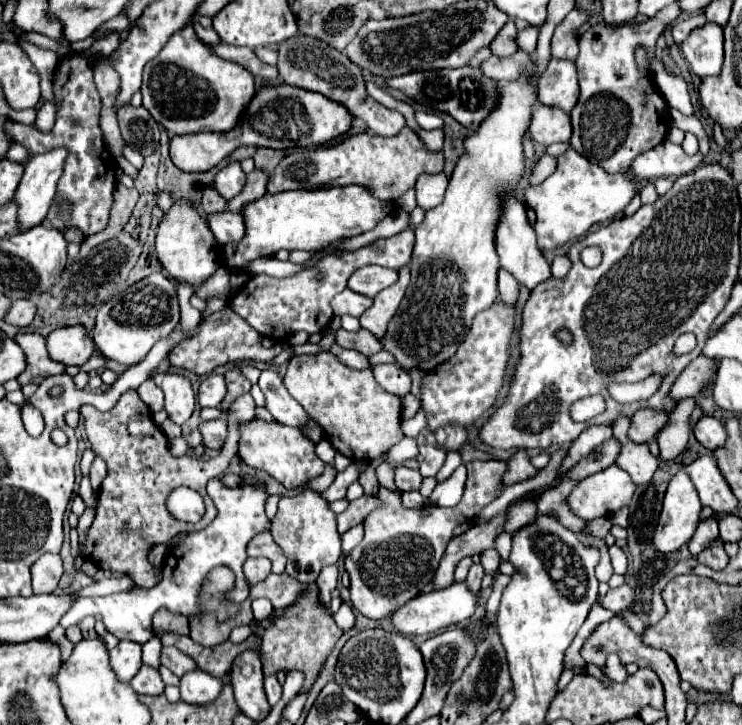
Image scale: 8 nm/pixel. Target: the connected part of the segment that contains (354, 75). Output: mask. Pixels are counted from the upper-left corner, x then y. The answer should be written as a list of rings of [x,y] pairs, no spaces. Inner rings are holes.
[[[298,33],[292,39],[286,39],[284,43],[280,43],[280,47],[278,47],[278,71],[280,71],[280,79],[286,85],[294,85],[294,87],[300,87],[306,91],[322,93],[324,97],[344,105],[346,109],[350,109],[350,113],[354,117],[364,119],[376,135],[392,137],[392,135],[398,135],[406,127],[406,119],[402,113],[380,105],[378,101],[374,101],[366,93],[360,67],[354,65],[344,53],[328,47],[320,39],[312,39],[312,37]]]

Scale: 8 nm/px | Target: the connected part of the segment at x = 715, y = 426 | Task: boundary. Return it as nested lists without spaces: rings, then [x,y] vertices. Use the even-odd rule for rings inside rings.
[[[702,417],[696,425],[694,425],[694,435],[696,439],[710,451],[720,449],[726,443],[726,429],[724,423],[716,417]]]

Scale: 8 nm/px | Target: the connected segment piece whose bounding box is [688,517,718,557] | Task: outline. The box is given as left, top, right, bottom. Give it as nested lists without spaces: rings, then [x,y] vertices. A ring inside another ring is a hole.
[[[710,517],[710,519],[706,519],[706,521],[700,523],[698,535],[694,535],[694,541],[688,543],[690,553],[692,553],[694,557],[698,557],[700,551],[708,549],[716,539],[718,539],[718,523],[716,523],[714,517]]]

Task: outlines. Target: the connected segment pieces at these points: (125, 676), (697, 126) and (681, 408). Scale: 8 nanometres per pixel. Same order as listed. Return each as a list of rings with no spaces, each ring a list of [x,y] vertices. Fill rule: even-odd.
[[[120,641],[110,651],[110,661],[118,679],[130,681],[136,675],[136,671],[140,671],[142,667],[142,645],[132,641]]]
[[[672,109],[672,125],[678,127],[678,129],[682,129],[682,131],[690,131],[690,133],[694,133],[694,135],[698,137],[700,153],[702,153],[702,155],[708,153],[708,149],[710,149],[710,145],[708,145],[708,135],[706,135],[706,131],[702,129],[702,123],[698,121],[696,115],[686,117],[686,115],[682,115],[680,111]]]
[[[686,397],[678,403],[676,411],[672,413],[670,419],[670,427],[662,429],[662,433],[658,433],[658,445],[660,445],[660,457],[664,461],[672,461],[676,459],[688,443],[690,437],[690,425],[688,425],[688,417],[692,413],[692,409],[696,407],[696,399],[694,397]]]

